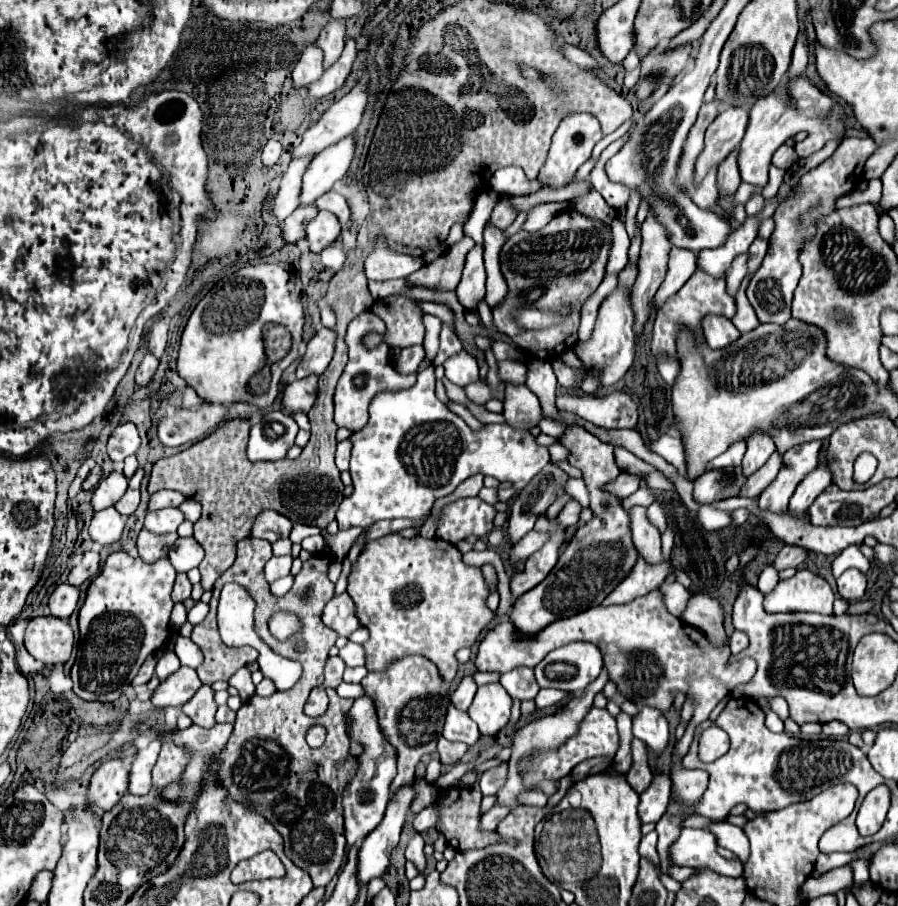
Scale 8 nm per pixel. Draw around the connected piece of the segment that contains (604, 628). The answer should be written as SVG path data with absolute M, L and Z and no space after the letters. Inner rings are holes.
M658 590L646 594L646 598L636 598L626 606L608 606L608 608L596 606L576 616L554 620L534 636L518 634L512 622L502 622L496 628L492 628L480 642L476 668L480 672L498 672L498 674L506 674L518 666L534 668L536 664L542 662L542 658L550 650L570 642L596 644L602 652L610 682L616 684L622 698L634 702L638 708L650 706L666 714L672 708L676 694L684 694L686 698L692 700L694 708L692 726L686 728L682 742L676 744L672 754L678 756L678 760L682 760L684 754L688 752L696 726L708 720L716 704L724 700L738 684L750 682L757 669L757 664L752 658L729 663L730 640L726 638L724 644L720 646L712 644L706 638L706 634L672 616L662 604ZM644 654L646 654L646 672L644 672Z

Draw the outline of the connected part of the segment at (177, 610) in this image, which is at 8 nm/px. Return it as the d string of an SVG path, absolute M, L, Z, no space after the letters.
M174 604L174 610L172 610L170 616L170 625L174 630L178 631L178 628L184 624L184 620L186 620L184 604Z

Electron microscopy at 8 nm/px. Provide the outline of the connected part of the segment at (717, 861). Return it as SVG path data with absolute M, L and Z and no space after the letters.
M682 828L680 836L670 846L670 862L674 866L706 866L718 874L734 876L738 878L742 874L742 862L740 858L726 860L716 852L714 836L708 830L694 830L694 828Z

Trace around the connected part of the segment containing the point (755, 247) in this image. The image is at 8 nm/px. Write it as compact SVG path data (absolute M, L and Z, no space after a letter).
M756 238L754 242L752 242L752 246L748 248L748 272L752 274L760 264L762 264L762 258L764 258L764 254L766 254L766 248L768 248L768 240L764 240L764 238Z

